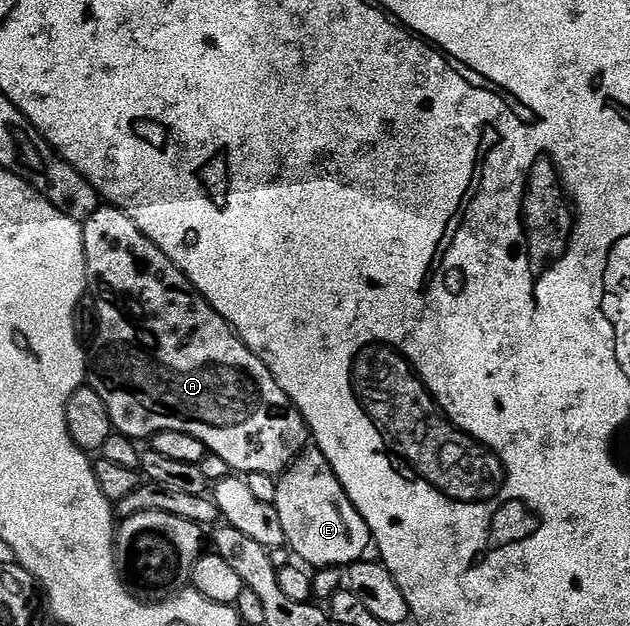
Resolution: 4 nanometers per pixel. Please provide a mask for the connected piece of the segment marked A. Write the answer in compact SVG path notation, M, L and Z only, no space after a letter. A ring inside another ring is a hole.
M109 204L99 205L98 210L81 223L81 227L88 294L89 297L94 297L94 306L98 309L98 322L96 321L96 333L92 343L94 351L91 349L88 354L88 385L96 392L96 396L100 396L100 400L104 400L104 408L108 408L108 416L115 431L135 440L149 440L160 432L188 432L188 436L196 436L196 440L200 440L200 444L204 444L209 453L220 456L220 460L226 461L231 471L239 475L245 476L252 472L281 475L282 471L287 470L299 454L307 449L312 435L302 413L292 404L280 384L276 384L270 369L242 343L234 329L203 300L197 288L178 271L176 264L168 260L168 256L164 256L164 252L160 252L160 248L156 248L156 244L152 244L152 240L148 240L148 236L144 236L144 232L140 232L140 228L136 228L136 224L128 220L128 216L124 216L124 212Z

